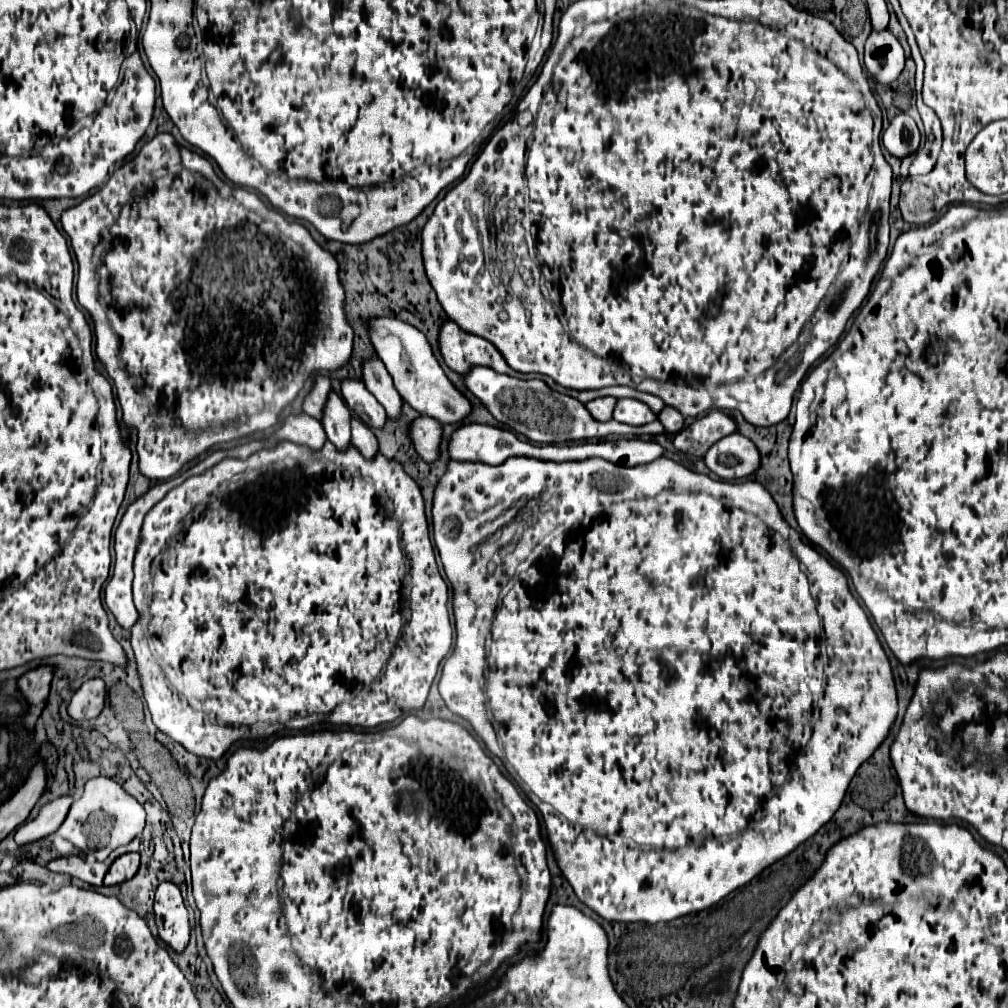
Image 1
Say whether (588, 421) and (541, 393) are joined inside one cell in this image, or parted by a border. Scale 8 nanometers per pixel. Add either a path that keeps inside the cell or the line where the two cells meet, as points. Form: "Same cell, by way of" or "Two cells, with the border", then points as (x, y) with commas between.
Same cell, by way of (563, 411)

